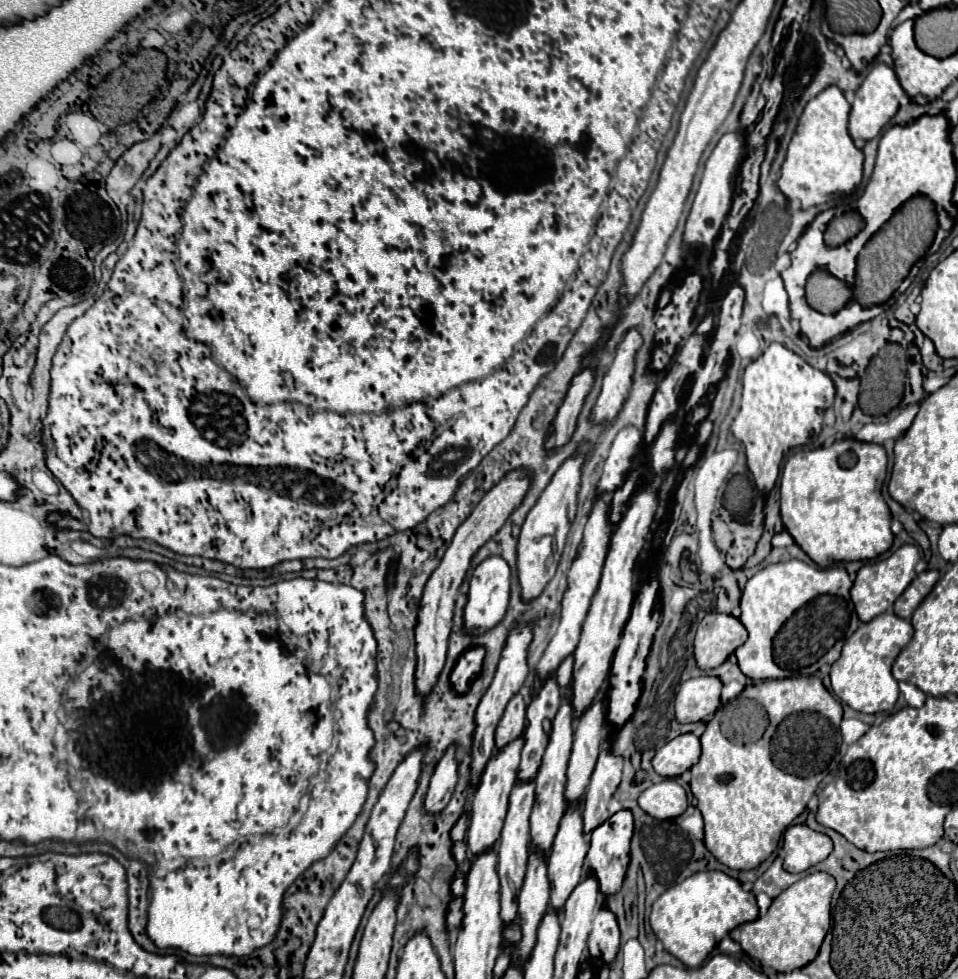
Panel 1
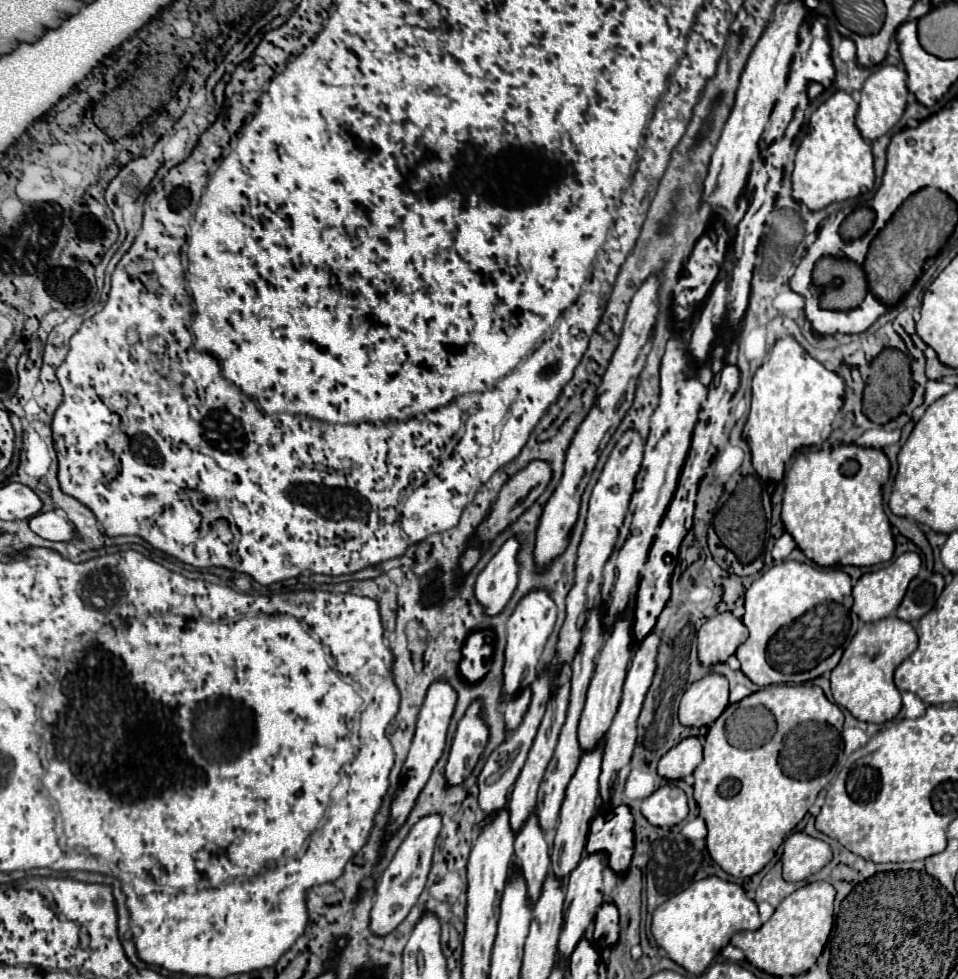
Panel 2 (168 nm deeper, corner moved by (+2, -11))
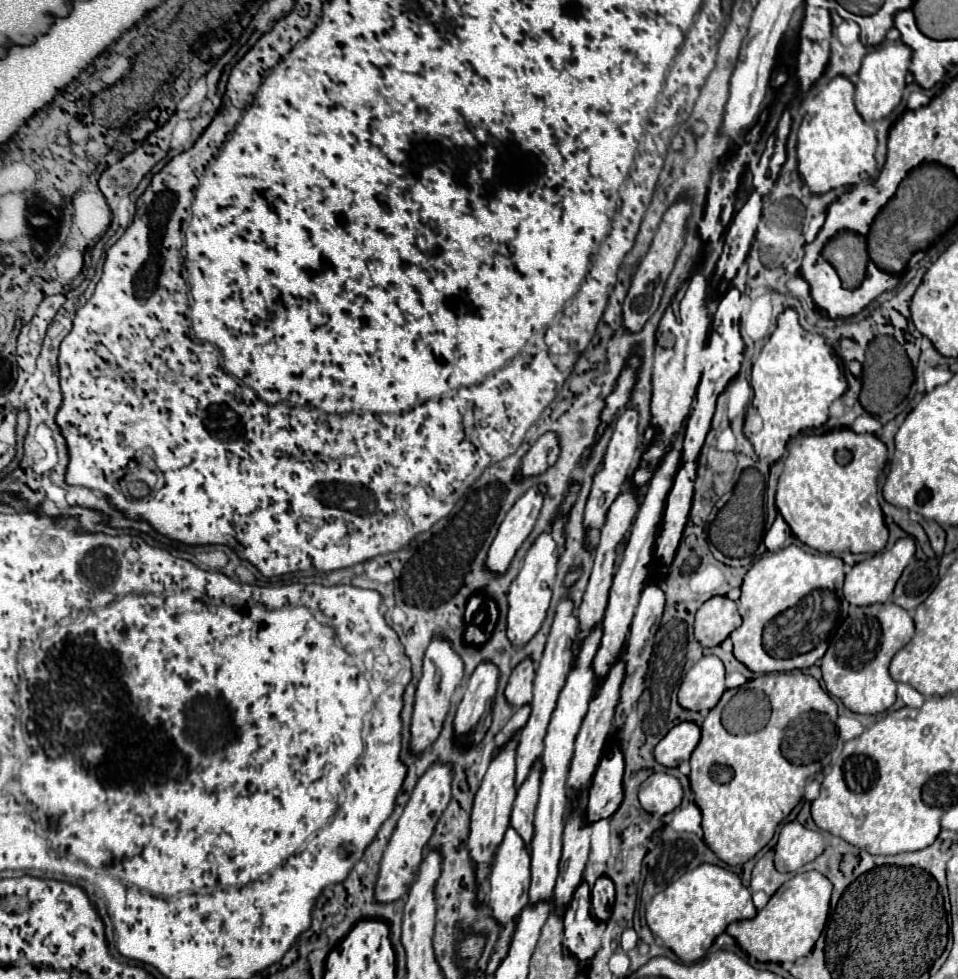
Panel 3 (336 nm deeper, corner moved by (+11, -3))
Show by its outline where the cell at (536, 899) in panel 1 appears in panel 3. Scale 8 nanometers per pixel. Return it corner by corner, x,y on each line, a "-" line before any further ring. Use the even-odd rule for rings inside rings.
537,761
529,771
525,783
519,787
511,811
511,825
517,829
517,833
523,837
525,843
533,839
533,813
537,809
539,785
541,785
541,763

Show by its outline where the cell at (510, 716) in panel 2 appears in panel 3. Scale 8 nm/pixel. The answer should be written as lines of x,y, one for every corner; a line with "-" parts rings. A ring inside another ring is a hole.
523,659
511,673
509,685
505,689
507,701
517,709
523,705
529,705
533,701
533,677
535,677
535,665
533,659

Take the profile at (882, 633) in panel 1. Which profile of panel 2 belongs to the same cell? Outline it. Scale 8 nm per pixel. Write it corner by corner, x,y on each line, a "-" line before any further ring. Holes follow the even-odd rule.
896,615
862,625
862,629
844,649
840,663
830,675
832,695
836,705
848,709
856,719
868,723
886,723
894,719
902,707
902,701
900,701
900,691
892,681
892,675
894,669
906,657
910,657
916,647
918,647
918,637
914,627
898,619

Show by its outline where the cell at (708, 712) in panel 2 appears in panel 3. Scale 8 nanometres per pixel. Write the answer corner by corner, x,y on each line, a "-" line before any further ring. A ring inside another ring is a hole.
715,655
699,659
685,675
679,687
679,705
703,715
717,705
725,691
725,667

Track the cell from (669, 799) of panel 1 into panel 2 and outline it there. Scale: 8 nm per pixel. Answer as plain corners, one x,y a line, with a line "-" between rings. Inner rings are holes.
664,785
642,801
642,815
656,827
674,827
688,815
686,793
680,787

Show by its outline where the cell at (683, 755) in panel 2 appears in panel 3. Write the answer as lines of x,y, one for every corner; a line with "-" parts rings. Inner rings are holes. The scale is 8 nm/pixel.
691,721
675,725
655,747
655,759
665,767
677,767
687,761
701,739
701,727

